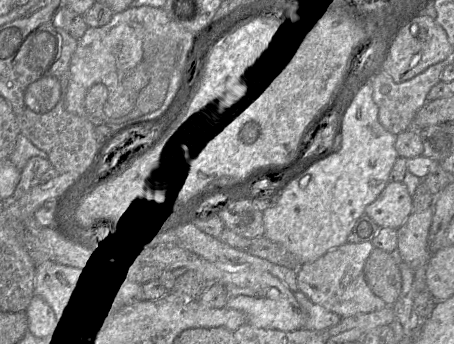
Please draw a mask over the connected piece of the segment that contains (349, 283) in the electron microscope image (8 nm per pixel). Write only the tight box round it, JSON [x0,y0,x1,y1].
[296,242,386,318]

